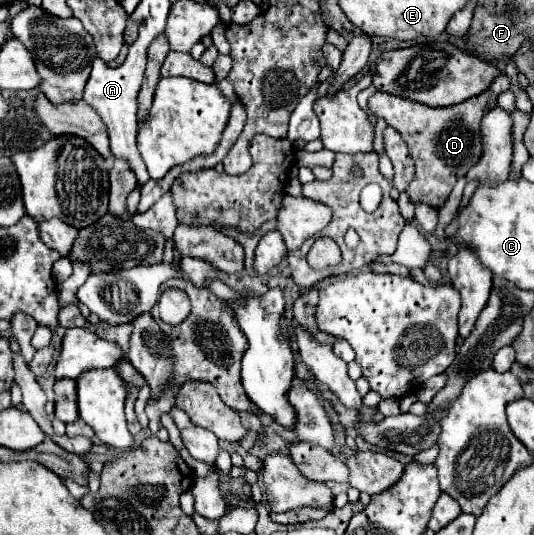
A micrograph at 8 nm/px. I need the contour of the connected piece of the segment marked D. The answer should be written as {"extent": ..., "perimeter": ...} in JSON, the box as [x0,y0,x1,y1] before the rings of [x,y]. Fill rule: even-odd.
{"extent":[369,74,509,208],"perimeter":[[[505,74],[497,76],[493,86],[483,94],[465,100],[457,106],[431,108],[419,102],[405,100],[401,96],[389,96],[387,92],[377,92],[369,98],[369,108],[375,116],[383,116],[389,126],[393,126],[409,146],[415,160],[415,178],[407,188],[411,200],[439,208],[449,198],[455,182],[467,174],[467,170],[481,158],[481,116],[497,106],[497,96],[509,90],[509,78]]]}

